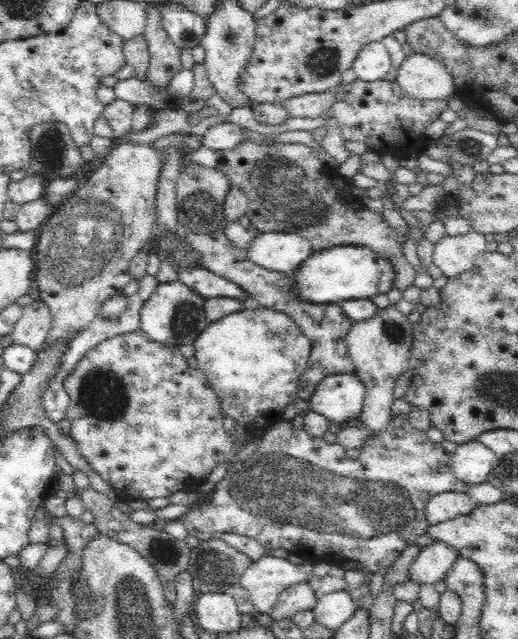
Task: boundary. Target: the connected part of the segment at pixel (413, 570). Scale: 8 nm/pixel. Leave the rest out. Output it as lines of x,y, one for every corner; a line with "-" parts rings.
442,542
422,547
416,560
410,564
408,579
416,584
436,584
443,581
446,572
458,560
458,553

